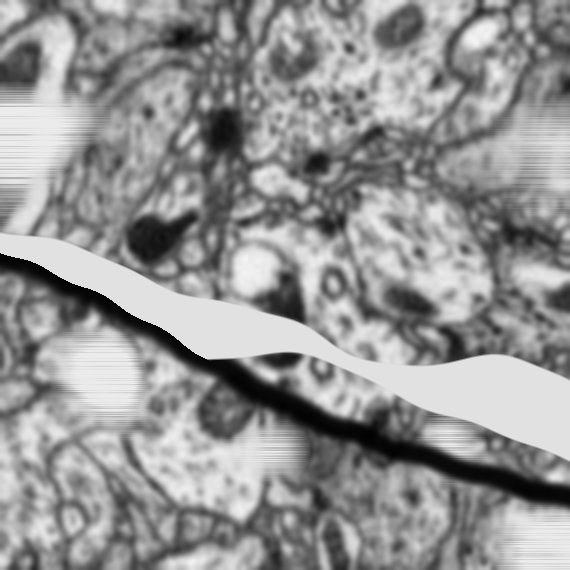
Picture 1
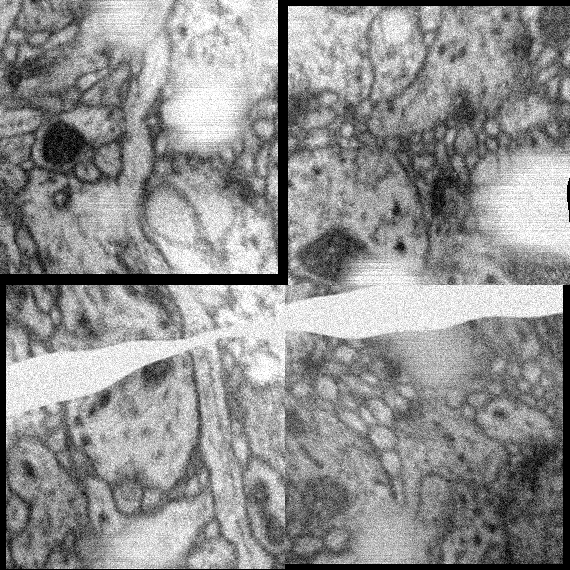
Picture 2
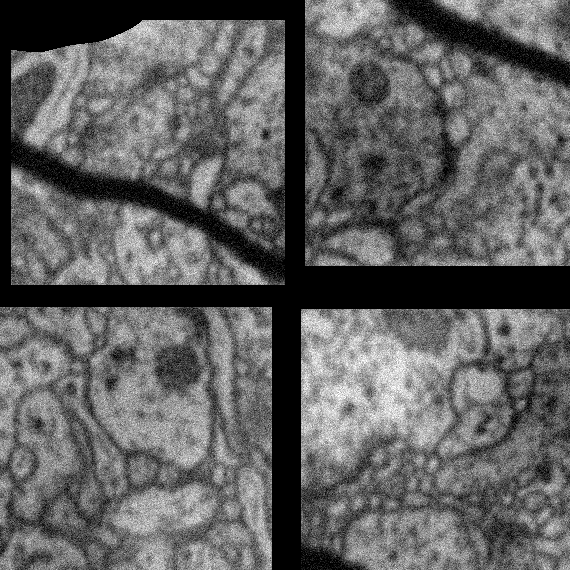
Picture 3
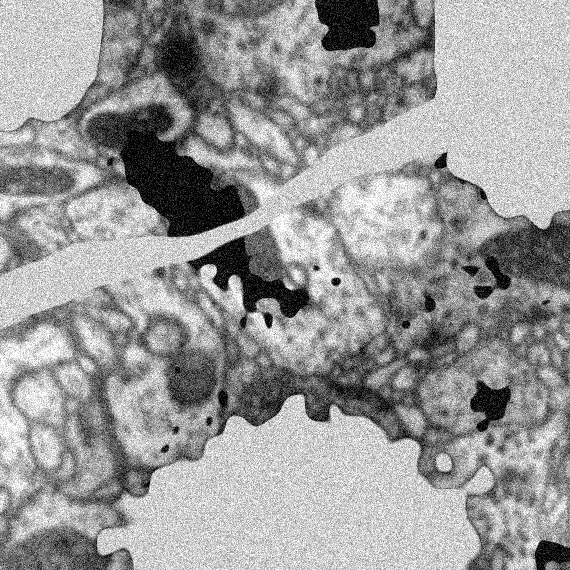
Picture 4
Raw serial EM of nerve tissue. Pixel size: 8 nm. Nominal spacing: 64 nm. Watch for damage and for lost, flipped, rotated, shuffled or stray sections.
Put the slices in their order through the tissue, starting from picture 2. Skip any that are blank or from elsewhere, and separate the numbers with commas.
2, 3, 1, 4

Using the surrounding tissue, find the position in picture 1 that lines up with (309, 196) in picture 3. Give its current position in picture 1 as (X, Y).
(350, 559)

